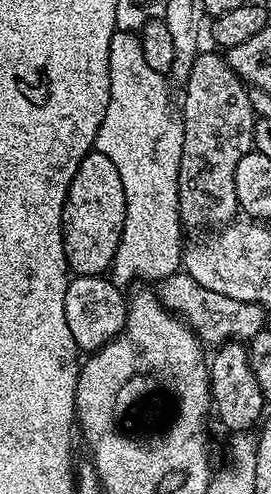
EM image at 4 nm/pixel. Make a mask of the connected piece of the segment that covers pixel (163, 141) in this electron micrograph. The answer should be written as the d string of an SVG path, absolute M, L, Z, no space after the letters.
M115 31L109 38L109 106L105 106L94 151L105 154L117 166L125 190L121 242L109 269L111 283L120 290L127 290L134 280L164 280L181 268L179 171L183 125L176 113L171 113L167 84L168 77L160 69L145 63L138 35Z

